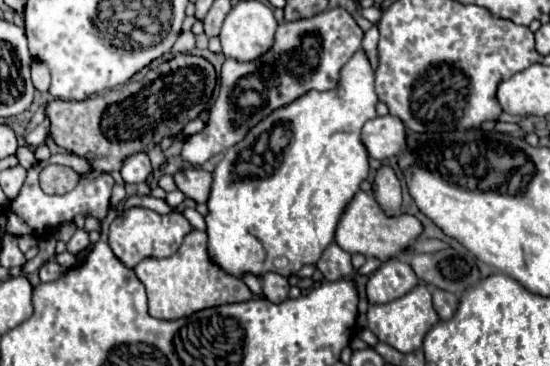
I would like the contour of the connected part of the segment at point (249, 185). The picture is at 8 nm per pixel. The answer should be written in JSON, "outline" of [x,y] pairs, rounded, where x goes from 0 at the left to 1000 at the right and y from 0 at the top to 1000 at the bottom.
{"outline":[[[655,134],[618,194],[618,232],[607,249],[564,249],[560,260],[538,270],[535,281],[527,281],[524,292],[513,292],[505,303],[498,303],[495,314],[487,314],[480,331],[473,331],[465,347],[458,347],[451,358],[451,369],[444,374],[444,385],[429,391],[422,407],[415,407],[404,429],[404,440],[393,451],[389,462],[389,500],[382,516],[382,538],[378,538],[378,587],[375,598],[375,642],[378,642],[378,702],[389,724],[396,724],[404,740],[411,740],[422,757],[444,757],[447,746],[458,746],[465,757],[476,757],[480,746],[509,746],[513,757],[527,757],[538,751],[545,740],[545,730],[553,724],[571,724],[578,719],[585,686],[607,658],[607,637],[611,637],[611,615],[622,593],[622,582],[629,577],[636,544],[647,533],[647,522],[655,516],[655,500],[669,484],[669,407],[662,407],[662,391],[655,385],[655,363],[658,347],[669,325],[684,320],[684,281],[687,265],[680,254],[680,199],[673,189],[669,156],[662,150],[662,139]]]}

